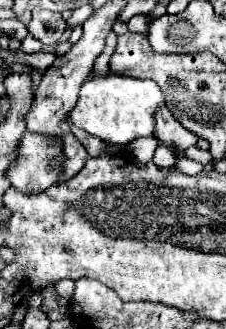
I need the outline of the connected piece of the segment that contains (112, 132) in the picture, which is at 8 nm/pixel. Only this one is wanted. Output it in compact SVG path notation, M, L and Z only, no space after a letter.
M106 76L86 80L80 90L78 104L70 112L70 122L92 136L102 138L114 146L126 146L140 136L154 134L154 112L164 104L162 90L158 90L156 82L138 80L128 76Z

